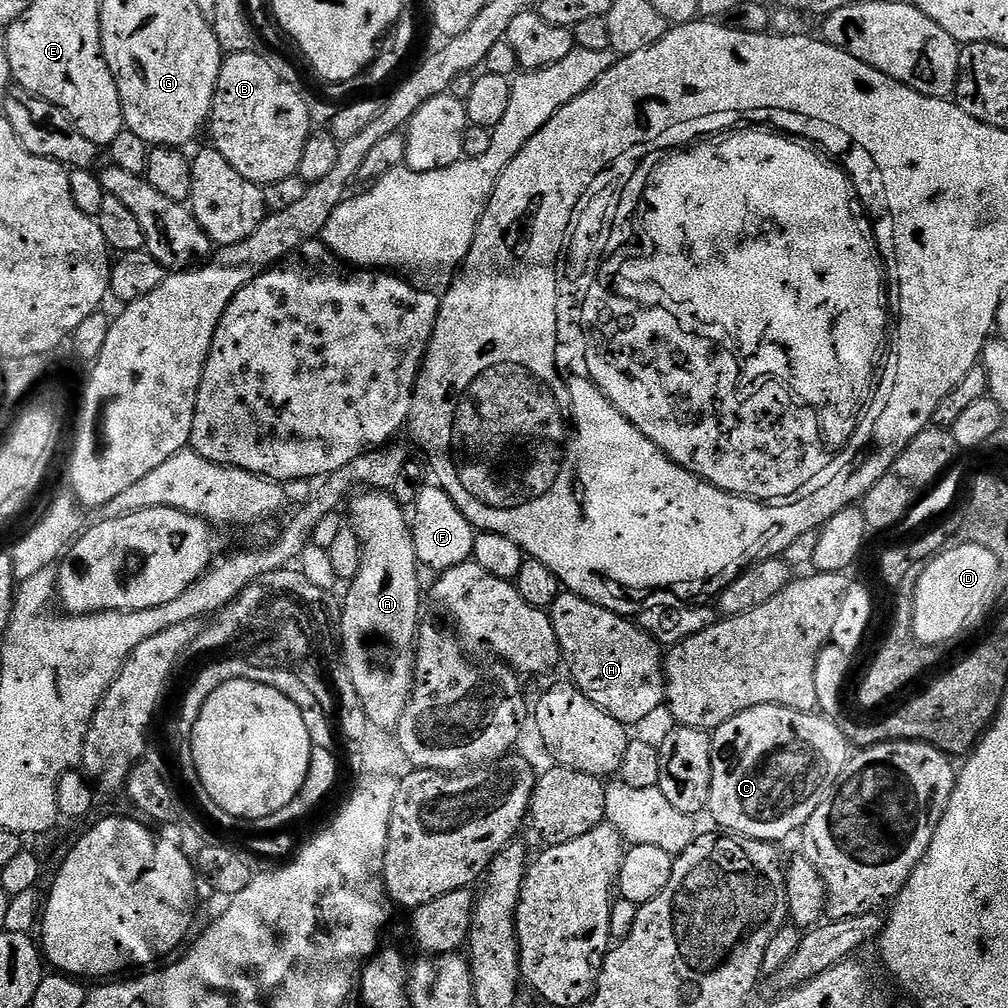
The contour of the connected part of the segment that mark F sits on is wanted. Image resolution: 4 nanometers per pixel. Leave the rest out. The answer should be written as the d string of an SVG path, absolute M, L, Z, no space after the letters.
M434 484L422 489L416 498L414 512L410 516L412 541L417 561L425 569L433 568L433 573L439 574L472 560L477 529L472 527L471 522L464 517L462 510L458 509L444 489Z

